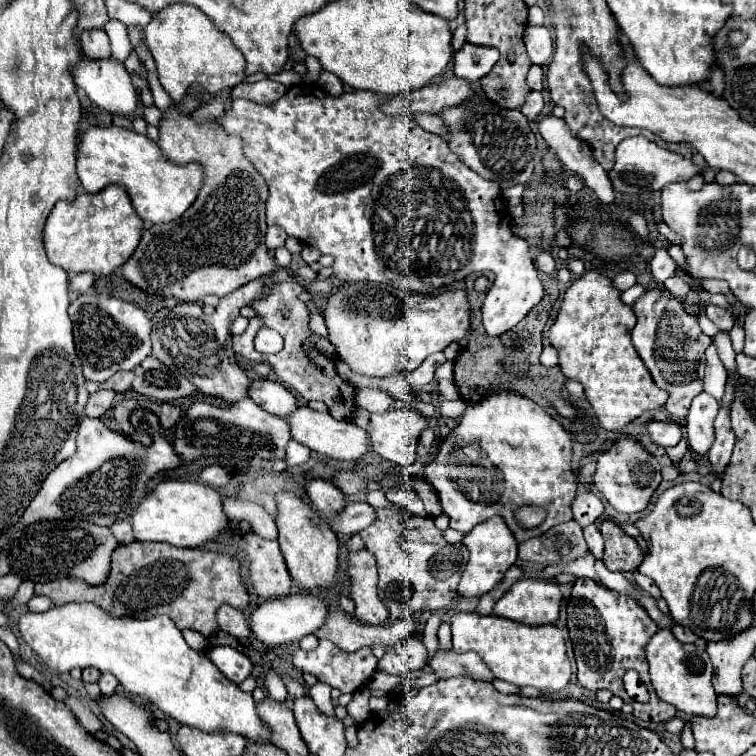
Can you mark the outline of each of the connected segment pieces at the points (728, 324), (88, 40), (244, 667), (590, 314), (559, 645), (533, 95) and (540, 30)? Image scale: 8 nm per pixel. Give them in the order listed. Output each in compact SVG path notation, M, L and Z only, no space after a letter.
M709 305L709 307L705 309L705 315L707 315L721 331L731 331L731 327L733 327L733 315L731 315L731 309L721 309L721 307Z
M103 29L83 31L79 41L81 41L85 57L89 57L89 59L107 59L107 57L111 57L109 37L107 37L107 33Z
M217 645L217 647L211 647L209 651L207 651L207 655L209 655L209 659L215 663L215 667L227 677L227 679L231 679L233 683L243 683L249 675L251 675L251 661L249 661L249 657L247 655L243 655L243 653L239 653L237 649L233 649L233 647L221 647L221 645Z
M587 271L587 275L575 279L565 291L549 329L549 341L557 349L561 373L585 387L587 401L595 409L601 427L609 431L621 431L629 421L661 407L669 397L667 391L653 383L631 343L635 323L633 309L621 301L621 291L613 281L597 271Z
M455 613L451 617L451 631L453 649L457 653L475 651L501 681L517 687L529 685L541 691L561 691L571 681L571 663L567 659L565 641L555 625L527 627L497 615L481 617L477 613Z
M529 91L527 103L523 103L521 113L523 113L525 117L529 117L529 119L535 119L535 117L539 117L539 113L543 111L543 105L545 105L543 95L541 95L539 91Z
M525 27L523 35L529 59L533 65L547 65L553 55L553 35L545 27Z

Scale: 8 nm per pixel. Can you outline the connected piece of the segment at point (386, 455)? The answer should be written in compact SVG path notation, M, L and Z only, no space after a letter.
M393 409L387 413L373 413L369 419L367 435L371 449L387 461L399 463L399 465L411 465L417 455L417 441L421 431L427 427L427 419L417 409Z

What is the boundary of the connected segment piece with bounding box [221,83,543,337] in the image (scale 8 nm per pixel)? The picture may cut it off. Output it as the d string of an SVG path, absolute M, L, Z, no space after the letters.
M303 83L289 87L289 91L275 103L261 105L253 103L247 99L233 99L231 111L223 119L223 129L229 135L239 135L243 141L243 153L245 157L255 165L255 169L263 175L267 187L269 187L269 199L267 199L267 225L277 225L287 231L289 237L299 239L305 245L311 245L321 251L321 255L331 255L335 259L333 263L333 275L339 281L373 281L373 283L389 283L399 289L415 291L415 293L433 293L443 287L449 287L455 281L463 281L471 273L479 271L493 271L495 281L485 297L483 303L483 327L489 335L499 337L513 329L543 297L543 283L537 277L537 269L533 265L533 253L529 251L527 241L511 233L511 217L507 213L505 199L501 195L501 189L497 183L483 179L475 171L471 171L455 153L451 153L447 141L443 141L439 135L433 135L419 127L413 119L413 115L383 115L379 111L379 101L381 95L375 95L373 91L353 91L353 93L343 93L339 97L333 97L325 93L319 85L315 83Z

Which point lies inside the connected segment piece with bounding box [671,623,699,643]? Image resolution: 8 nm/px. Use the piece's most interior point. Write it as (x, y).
(682, 633)

